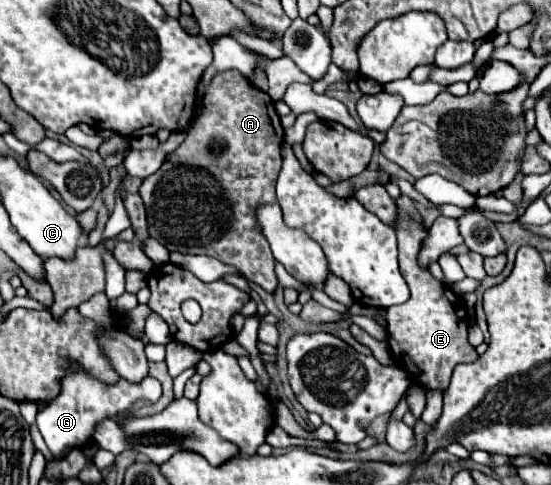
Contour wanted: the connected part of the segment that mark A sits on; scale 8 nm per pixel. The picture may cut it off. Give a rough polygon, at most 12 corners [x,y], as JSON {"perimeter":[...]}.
{"perimeter":[[217,72],[143,180],[149,236],[275,294],[277,202],[269,94]]}

